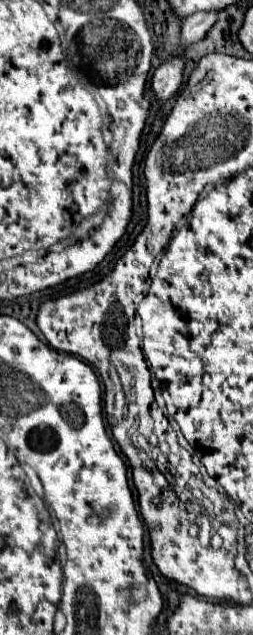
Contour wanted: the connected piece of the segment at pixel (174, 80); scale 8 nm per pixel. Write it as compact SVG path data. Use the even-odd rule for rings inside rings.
M173 56L165 60L155 72L151 80L151 94L159 102L169 100L181 86L181 74L183 74L183 58Z

